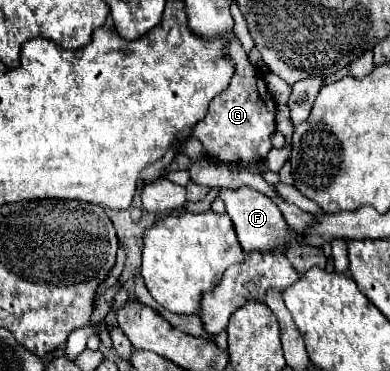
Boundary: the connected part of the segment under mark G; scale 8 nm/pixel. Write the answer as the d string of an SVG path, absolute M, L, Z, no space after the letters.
M235 39L227 49L229 57L233 57L235 63L235 75L231 79L231 85L211 101L205 119L199 121L193 129L193 137L197 137L205 145L207 153L221 163L259 163L273 149L271 133L275 131L277 105L271 99L263 77L249 63L241 43Z

